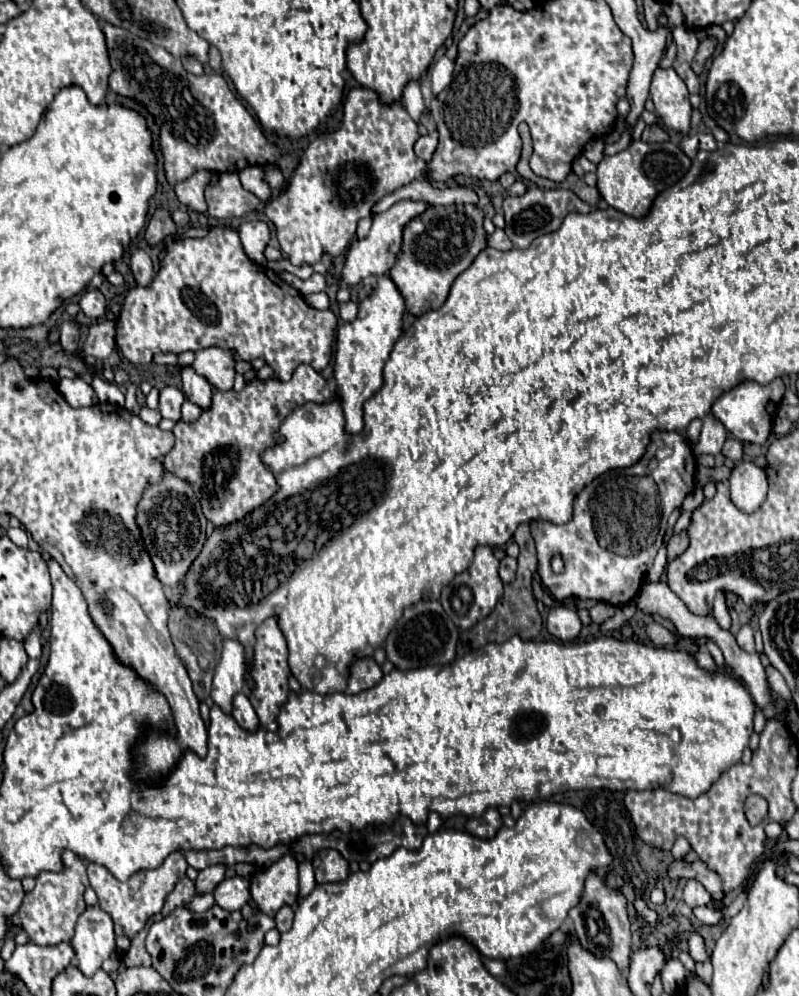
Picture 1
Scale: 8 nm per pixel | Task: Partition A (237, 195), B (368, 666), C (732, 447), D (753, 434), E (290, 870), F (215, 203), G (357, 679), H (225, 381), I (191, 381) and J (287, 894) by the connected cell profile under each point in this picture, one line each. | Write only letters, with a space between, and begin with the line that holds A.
A F
B G
C
D
E J
H
I

